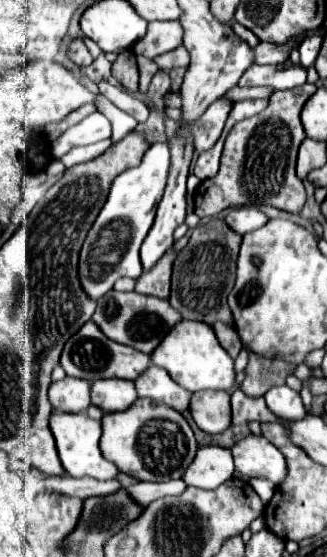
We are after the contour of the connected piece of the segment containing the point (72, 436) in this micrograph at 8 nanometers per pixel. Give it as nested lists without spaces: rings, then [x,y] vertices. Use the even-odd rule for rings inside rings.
[[[54,410],[50,416],[50,430],[56,438],[56,450],[60,462],[70,476],[92,476],[96,480],[112,480],[116,478],[118,470],[102,456],[98,442],[102,436],[102,426],[98,420],[92,420],[88,414],[66,414]]]

